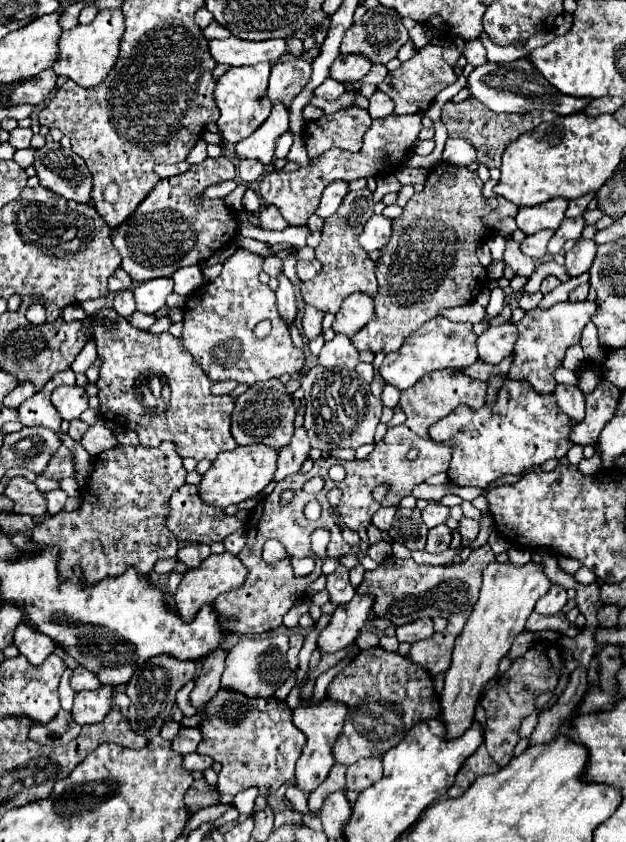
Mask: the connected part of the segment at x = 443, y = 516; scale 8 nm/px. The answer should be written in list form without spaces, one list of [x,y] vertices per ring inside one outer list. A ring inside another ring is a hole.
[[[439,502],[429,504],[423,510],[423,522],[427,524],[427,528],[435,528],[439,524],[445,524],[445,520],[449,518],[449,506],[443,506]]]

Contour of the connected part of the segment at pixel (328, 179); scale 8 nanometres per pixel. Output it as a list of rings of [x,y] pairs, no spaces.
[[[407,114],[407,116],[387,116],[381,120],[373,120],[369,134],[365,136],[365,150],[359,154],[345,152],[341,148],[331,148],[329,152],[311,158],[311,164],[307,168],[299,168],[295,172],[285,172],[285,170],[275,170],[269,176],[263,176],[259,194],[267,204],[273,204],[281,210],[283,218],[291,226],[305,226],[309,216],[317,210],[321,192],[335,180],[357,180],[357,178],[377,178],[389,172],[399,170],[405,160],[411,154],[411,148],[421,132],[421,114]]]

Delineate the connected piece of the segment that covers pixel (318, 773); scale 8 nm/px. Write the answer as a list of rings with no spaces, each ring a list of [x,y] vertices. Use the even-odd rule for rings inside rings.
[[[329,698],[321,700],[315,706],[309,706],[309,708],[297,706],[293,710],[293,724],[307,738],[307,742],[303,746],[303,754],[297,760],[297,770],[295,770],[295,786],[297,788],[301,788],[305,792],[313,792],[327,778],[331,766],[335,764],[331,748],[333,748],[333,742],[337,740],[337,736],[341,734],[341,728],[343,728],[343,722],[345,722],[345,714],[347,714],[347,706],[339,704],[339,702],[333,702]]]

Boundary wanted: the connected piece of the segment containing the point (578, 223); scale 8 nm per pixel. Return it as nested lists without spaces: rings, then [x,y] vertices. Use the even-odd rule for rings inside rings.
[[[577,216],[577,218],[565,218],[561,222],[561,226],[555,230],[553,238],[549,240],[549,248],[547,248],[549,254],[561,252],[561,248],[563,248],[563,244],[567,240],[579,240],[583,228],[585,228],[585,222],[583,222],[581,216]]]

